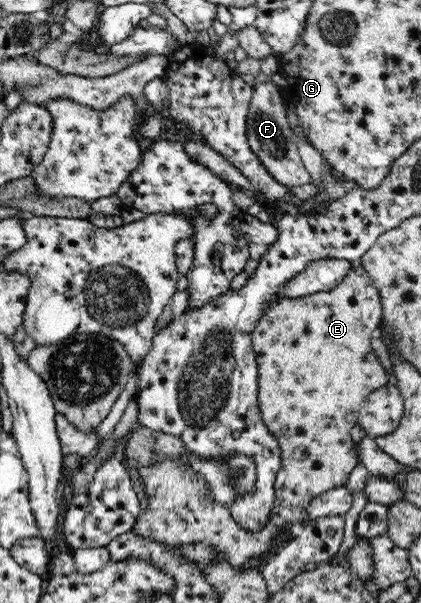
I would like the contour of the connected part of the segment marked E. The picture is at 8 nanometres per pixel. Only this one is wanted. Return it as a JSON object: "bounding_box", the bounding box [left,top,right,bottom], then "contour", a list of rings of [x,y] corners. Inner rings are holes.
{"bounding_box":[114,264,388,567],"contour":[[[356,264],[347,273],[347,276],[337,285],[335,288],[329,290],[329,292],[313,292],[313,294],[307,294],[307,296],[299,296],[299,298],[283,298],[271,307],[265,316],[259,321],[257,328],[252,334],[252,345],[257,355],[258,365],[258,384],[257,384],[257,405],[259,405],[259,413],[261,413],[261,419],[265,423],[265,427],[269,429],[269,433],[279,441],[279,448],[281,449],[281,468],[277,470],[277,476],[275,476],[275,482],[273,482],[273,489],[275,489],[275,504],[273,508],[269,510],[269,520],[259,528],[259,530],[248,530],[243,528],[234,518],[232,518],[229,505],[218,502],[212,498],[210,493],[210,486],[205,482],[204,478],[201,478],[192,468],[182,462],[182,458],[172,458],[172,456],[163,456],[163,458],[157,458],[153,460],[153,464],[149,466],[143,466],[138,464],[136,460],[132,460],[128,454],[126,454],[124,445],[118,447],[114,460],[123,462],[123,466],[127,467],[128,472],[135,470],[141,477],[141,483],[144,486],[145,493],[148,498],[148,506],[143,514],[141,513],[133,525],[134,530],[138,532],[143,538],[150,538],[157,542],[166,542],[171,546],[179,546],[179,544],[193,544],[196,542],[209,545],[213,547],[217,553],[226,559],[233,567],[243,567],[245,564],[255,564],[255,562],[266,562],[266,564],[273,558],[272,550],[279,544],[283,543],[283,546],[293,538],[297,530],[302,527],[303,522],[307,520],[308,514],[306,508],[308,504],[315,497],[326,493],[332,488],[343,486],[346,484],[351,471],[357,467],[357,450],[355,444],[353,444],[350,432],[353,426],[358,422],[359,411],[362,404],[365,402],[367,395],[377,388],[381,388],[388,383],[387,373],[385,368],[381,366],[379,360],[373,350],[371,349],[371,336],[373,336],[373,330],[381,325],[381,302],[380,294],[375,286],[374,280],[371,275],[362,267],[362,265]]]}

